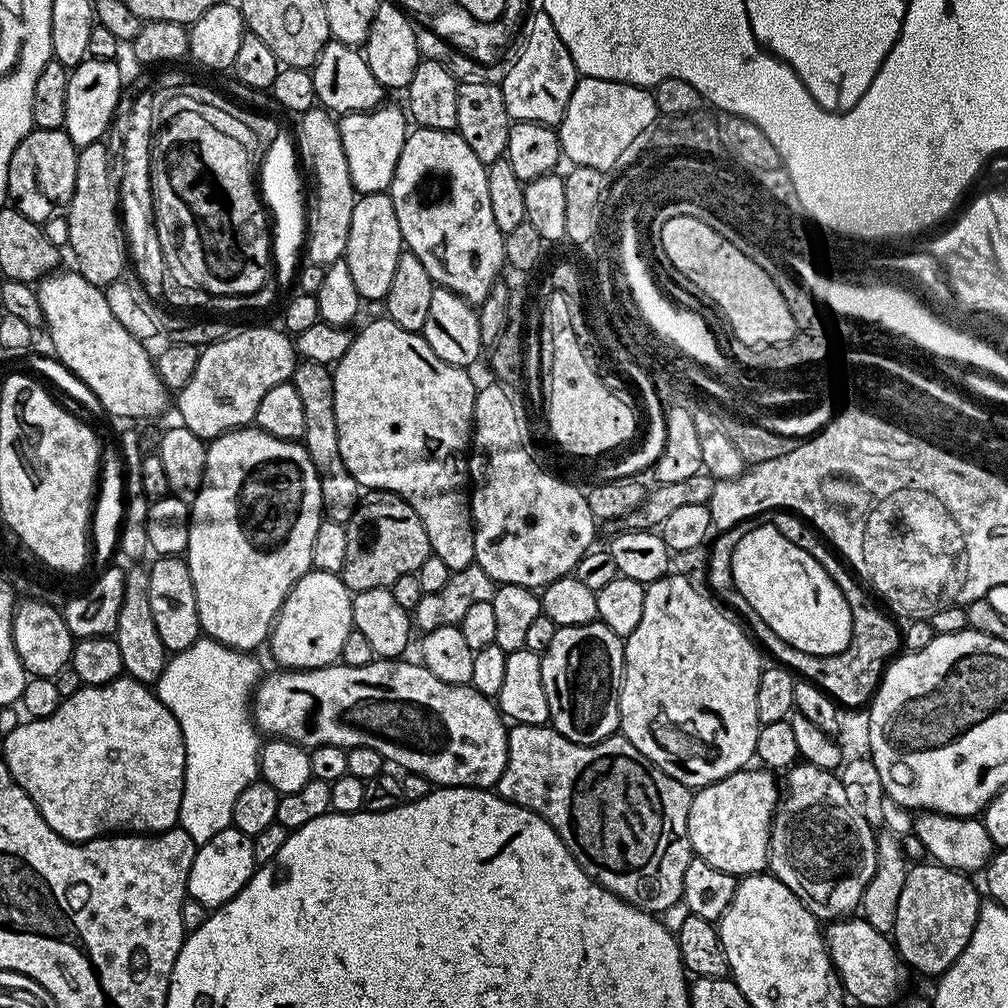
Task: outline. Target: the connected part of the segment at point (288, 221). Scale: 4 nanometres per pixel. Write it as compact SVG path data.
M280 130L274 142L270 142L262 152L264 161L258 164L258 191L270 213L274 225L274 235L270 240L270 252L274 257L274 280L277 285L293 283L298 272L296 255L301 255L302 241L306 236L306 200L300 197L301 169L298 167L296 141L286 131Z

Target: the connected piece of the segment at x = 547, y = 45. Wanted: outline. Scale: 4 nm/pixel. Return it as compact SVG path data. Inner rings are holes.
M536 10L532 21L528 24L528 37L516 56L516 61L508 68L508 73L502 79L504 97L506 98L506 110L513 121L534 122L535 124L547 124L549 126L559 125L564 117L566 106L570 102L570 94L574 94L574 86L578 79L578 73L574 66L574 58L570 58L570 50L566 50L566 42L558 38L558 30L554 30L554 22L543 10Z

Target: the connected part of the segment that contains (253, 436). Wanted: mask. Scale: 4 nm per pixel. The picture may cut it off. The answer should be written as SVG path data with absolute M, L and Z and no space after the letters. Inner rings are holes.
M255 426L233 428L230 432L224 432L208 444L208 457L206 458L206 470L204 471L204 484L200 487L200 493L190 504L192 521L190 522L190 542L186 559L190 570L190 582L194 582L194 594L198 602L198 618L200 619L200 631L211 640L237 648L240 652L252 652L260 643L269 639L272 625L281 606L284 604L288 591L295 586L303 576L312 568L312 551L314 550L314 534L318 534L318 526L322 519L322 494L320 493L320 479L314 466L310 462L308 452L303 443L295 440L283 440L274 438L261 432Z

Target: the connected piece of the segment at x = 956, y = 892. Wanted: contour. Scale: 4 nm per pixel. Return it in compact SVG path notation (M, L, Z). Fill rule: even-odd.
M913 863L907 869L890 936L900 959L913 973L939 978L958 962L962 950L966 950L980 917L982 897L972 885L971 875L957 872L945 864L924 863Z

